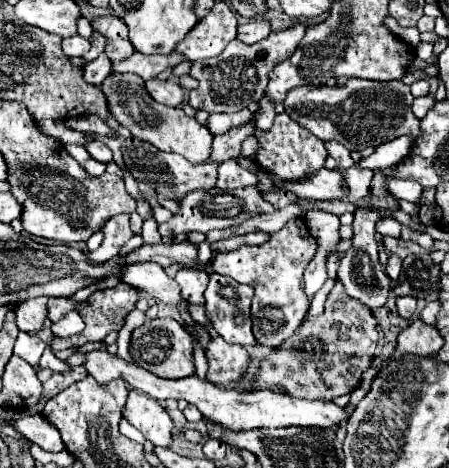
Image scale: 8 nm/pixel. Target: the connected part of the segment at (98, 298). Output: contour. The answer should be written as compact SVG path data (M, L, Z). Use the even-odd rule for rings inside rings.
M120 283L114 289L92 293L78 307L78 313L86 323L84 331L64 339L54 337L52 349L60 351L60 349L78 347L90 341L102 341L110 331L120 327L118 323L124 325L124 319L136 307L136 301L138 301L138 291L126 283Z

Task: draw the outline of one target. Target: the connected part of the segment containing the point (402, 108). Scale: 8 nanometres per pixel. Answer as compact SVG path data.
M348 79L346 85L304 85L288 91L282 101L286 113L300 127L310 131L322 141L338 141L350 151L358 151L362 147L378 147L380 143L392 141L400 135L408 135L416 139L420 135L420 121L412 115L412 93L410 87L402 81L364 81L364 79Z

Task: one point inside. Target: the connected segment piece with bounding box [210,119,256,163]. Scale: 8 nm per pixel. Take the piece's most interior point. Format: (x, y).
(224, 147)

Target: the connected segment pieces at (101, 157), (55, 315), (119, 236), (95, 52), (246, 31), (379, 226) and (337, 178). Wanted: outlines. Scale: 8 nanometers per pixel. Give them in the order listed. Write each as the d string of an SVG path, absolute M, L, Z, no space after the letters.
M92 141L86 145L86 151L92 155L92 159L100 163L110 163L112 161L112 151L102 143L102 141Z
M56 297L56 299L50 299L50 301L48 301L48 305L46 305L46 317L54 323L54 321L58 321L66 311L76 309L76 307L78 307L78 301L64 299L64 297Z
M114 215L104 227L104 241L96 251L88 253L88 259L92 263L104 263L108 259L114 259L122 245L134 235L128 227L128 215Z
M94 31L94 33L92 33L92 37L90 37L90 43L92 43L90 51L82 55L82 59L84 59L84 61L92 61L92 59L96 59L96 57L104 51L104 39L102 39L102 35L98 35L96 31Z
M256 19L256 21L248 21L244 25L238 25L238 35L236 39L240 39L246 45L258 43L260 39L264 39L270 33L270 23L266 19Z
M380 218L376 223L376 231L383 236L400 238L401 224L392 218Z
M318 171L314 179L306 179L306 183L282 183L284 189L296 193L298 197L308 199L342 199L344 197L344 177L338 171Z

